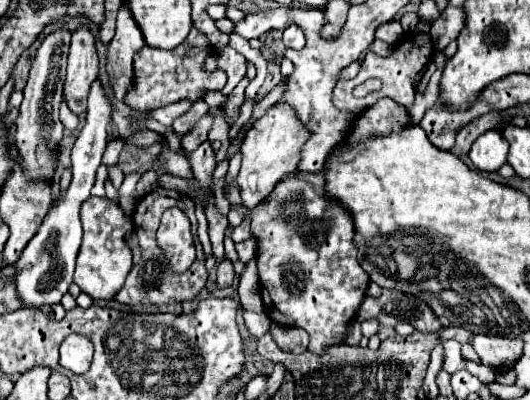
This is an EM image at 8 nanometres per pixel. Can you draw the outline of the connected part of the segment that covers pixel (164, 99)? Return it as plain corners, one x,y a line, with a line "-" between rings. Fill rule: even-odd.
195,28
187,36
187,40
175,50
157,50
151,46
143,46
143,50
139,50
135,58
135,86
127,94
125,104
137,110
155,110
181,98
197,100
203,90
221,90
223,84
227,82
227,76
221,70
215,70
211,74
205,72
203,62
209,54
211,54
211,44

